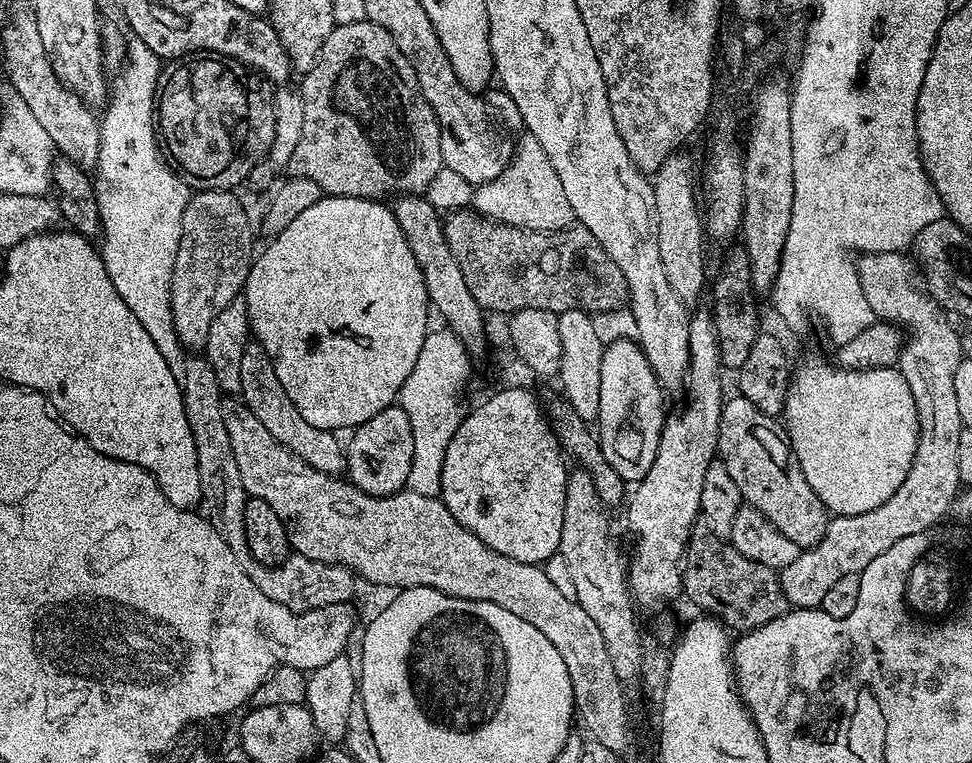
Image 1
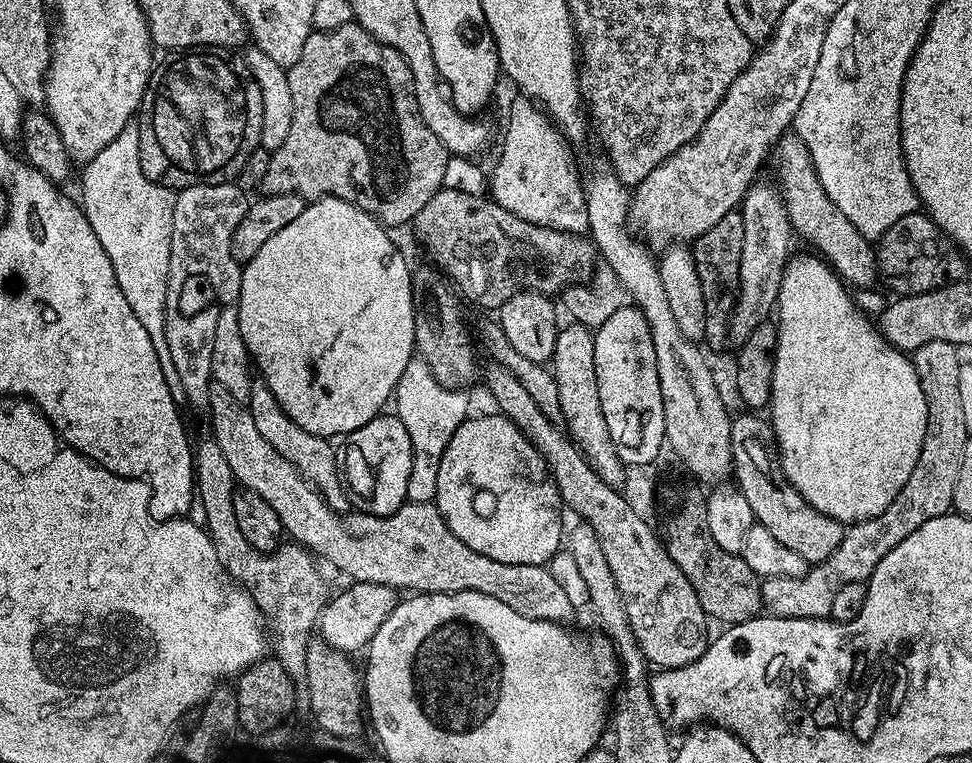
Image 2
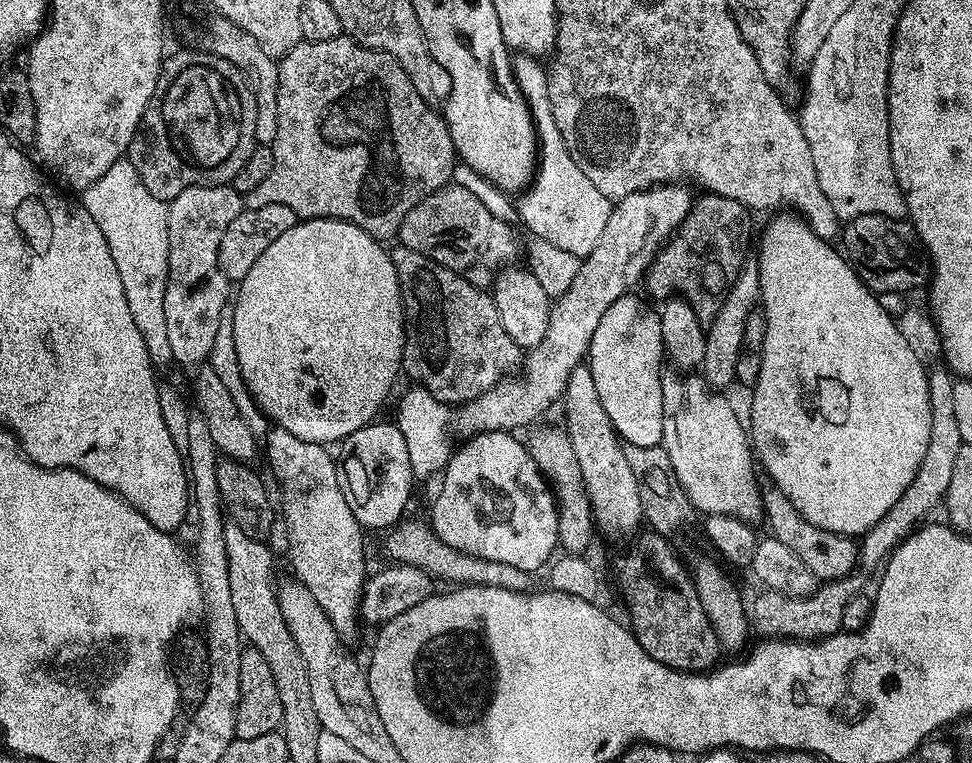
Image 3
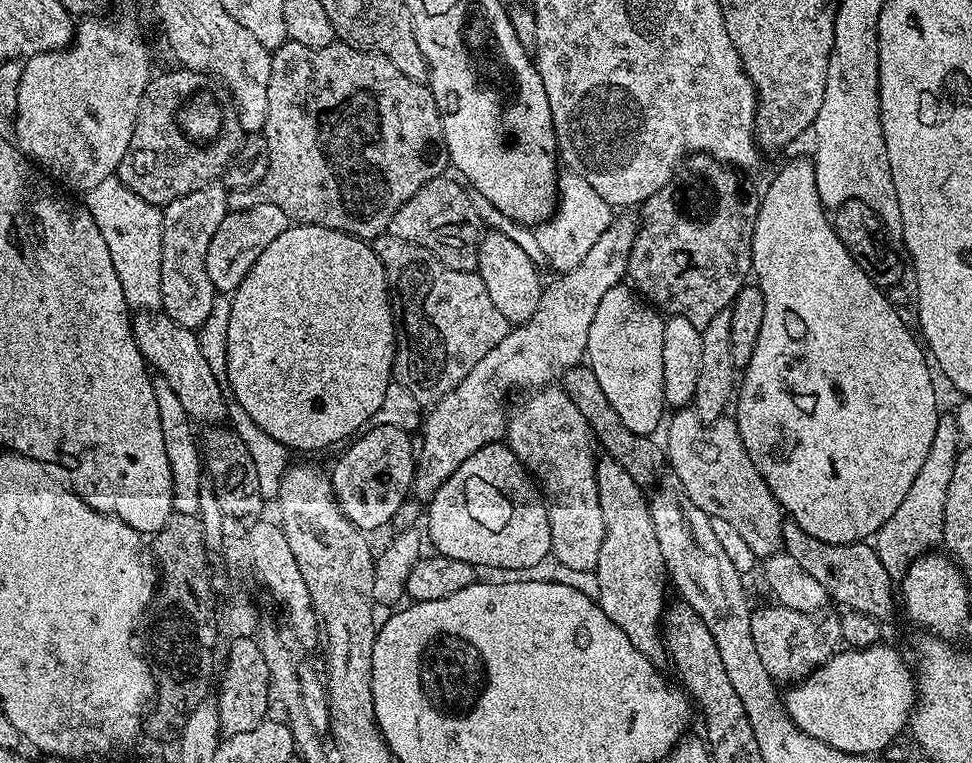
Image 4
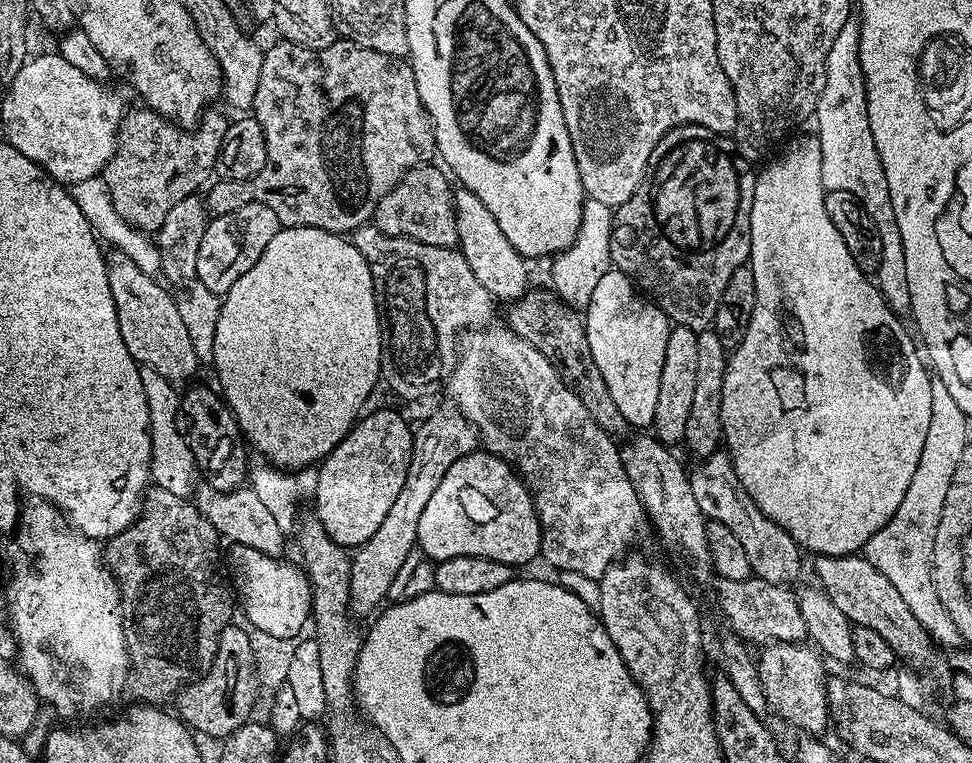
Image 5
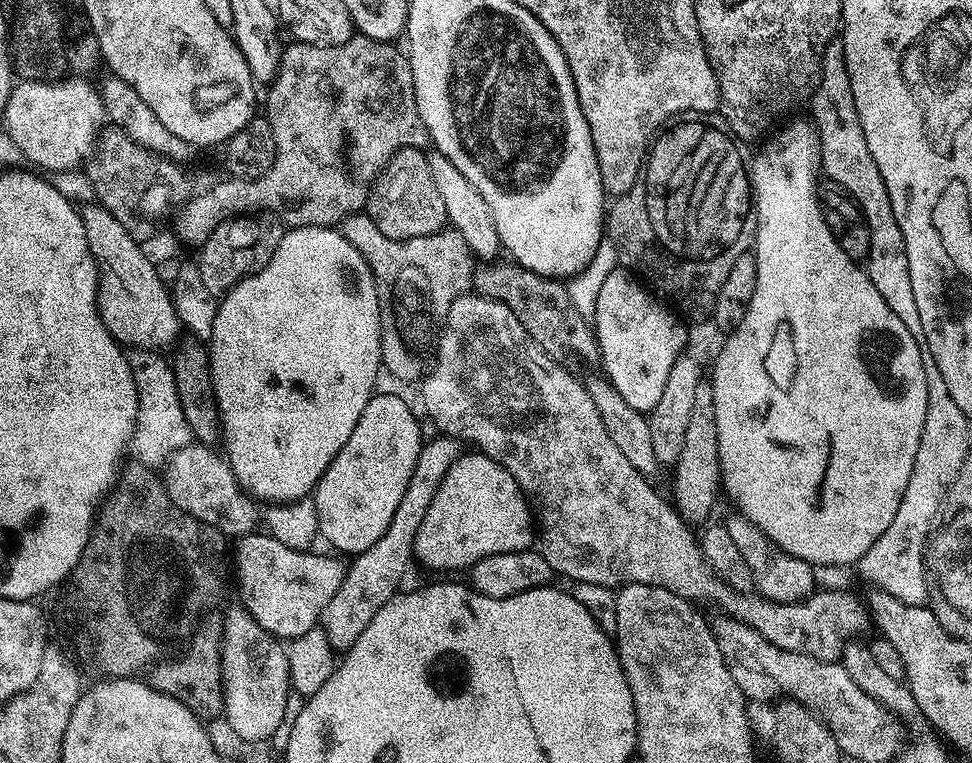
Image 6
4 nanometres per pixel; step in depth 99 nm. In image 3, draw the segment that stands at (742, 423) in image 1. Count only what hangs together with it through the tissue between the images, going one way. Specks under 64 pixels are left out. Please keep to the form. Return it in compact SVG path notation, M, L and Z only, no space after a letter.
M775 486L769 487L769 489L764 492L764 510L766 524L772 527L769 528L771 535L775 536L778 542L790 546L790 550L794 550L794 554L798 554L798 558L802 558L802 562L806 562L806 567L814 573L817 581L832 582L828 580L836 580L839 576L846 575L852 567L857 567L858 544L853 537L822 530L818 526L806 522L806 518L802 518L802 514L798 514L794 502L790 502L790 498L786 498L786 494L782 494Z

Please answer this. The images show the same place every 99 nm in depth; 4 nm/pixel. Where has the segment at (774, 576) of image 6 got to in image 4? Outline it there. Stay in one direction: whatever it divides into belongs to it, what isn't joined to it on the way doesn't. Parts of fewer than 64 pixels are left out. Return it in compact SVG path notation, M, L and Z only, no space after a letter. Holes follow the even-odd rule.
M680 410L668 424L666 460L671 475L681 480L690 502L712 518L723 518L754 550L757 558L767 558L781 551L784 542L786 513L774 498L766 482L750 462L735 419L711 422L696 419L692 410ZM672 464L672 468L671 468Z

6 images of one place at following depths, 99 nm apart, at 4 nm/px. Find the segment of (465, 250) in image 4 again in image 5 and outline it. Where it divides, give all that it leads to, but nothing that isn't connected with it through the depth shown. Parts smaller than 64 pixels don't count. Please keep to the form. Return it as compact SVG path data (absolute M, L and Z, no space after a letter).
M435 163L420 164L412 168L378 202L374 223L391 236L405 236L411 240L422 242L426 246L442 246L456 248L456 201L453 185L448 185L450 176L443 167L435 168Z

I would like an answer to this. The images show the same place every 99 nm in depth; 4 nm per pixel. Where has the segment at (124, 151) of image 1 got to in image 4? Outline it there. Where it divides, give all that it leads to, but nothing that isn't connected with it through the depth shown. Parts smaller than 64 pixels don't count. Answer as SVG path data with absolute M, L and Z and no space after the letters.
M113 174L102 178L98 186L86 193L86 207L90 218L94 218L94 226L98 226L102 238L106 242L106 250L110 250L110 262L114 262L114 271L118 273L118 282L122 282L122 294L129 309L156 310L161 307L162 298L162 228L163 211L157 205L146 202L134 194Z

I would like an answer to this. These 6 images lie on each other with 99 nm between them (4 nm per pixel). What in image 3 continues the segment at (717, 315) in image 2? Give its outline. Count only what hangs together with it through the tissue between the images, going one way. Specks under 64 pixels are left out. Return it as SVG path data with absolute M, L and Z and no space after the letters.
M704 194L697 199L688 209L688 217L683 224L664 241L661 249L656 254L656 259L648 267L646 284L654 295L659 298L669 294L679 294L692 305L694 314L700 319L701 324L707 326L712 322L712 316L720 309L720 303L724 300L724 293L734 282L734 278L740 273L744 265L746 253L744 247L748 244L748 216L749 209L739 204L734 198L726 198L715 194Z

